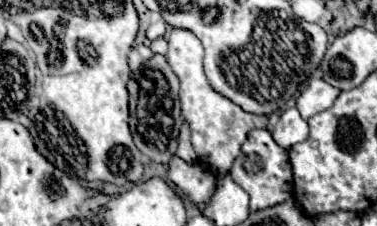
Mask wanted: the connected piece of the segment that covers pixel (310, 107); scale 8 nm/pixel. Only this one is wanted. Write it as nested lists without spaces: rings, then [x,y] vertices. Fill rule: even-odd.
[[[309,77],[307,87],[297,97],[297,109],[303,119],[309,119],[315,113],[329,109],[333,105],[333,101],[337,99],[337,95],[339,95],[339,91],[335,87],[331,87],[329,83],[325,83],[323,79]]]

